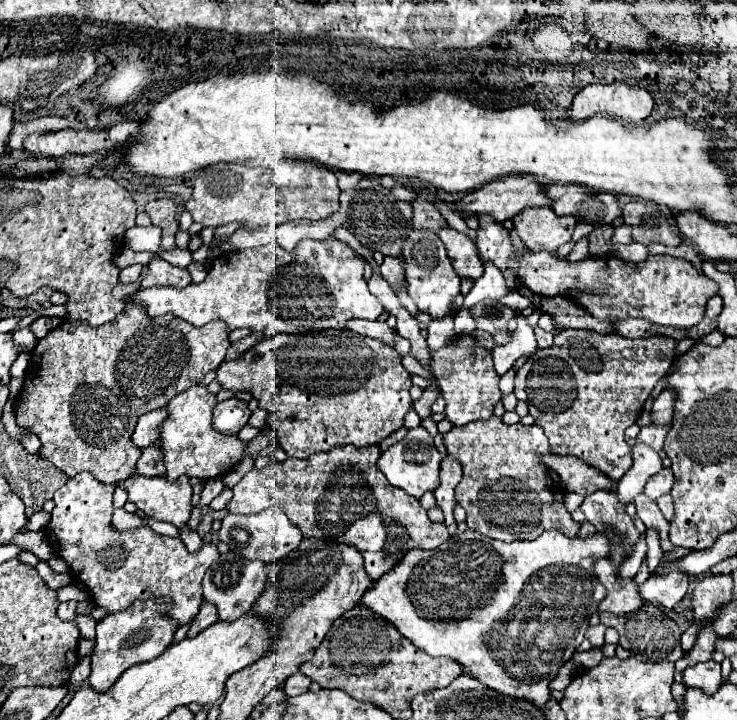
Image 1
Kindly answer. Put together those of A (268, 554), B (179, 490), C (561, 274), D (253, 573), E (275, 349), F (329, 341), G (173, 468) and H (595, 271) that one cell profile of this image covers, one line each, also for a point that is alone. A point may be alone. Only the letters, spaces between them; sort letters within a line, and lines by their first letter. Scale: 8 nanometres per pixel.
A
B
C H
D
E F
G

